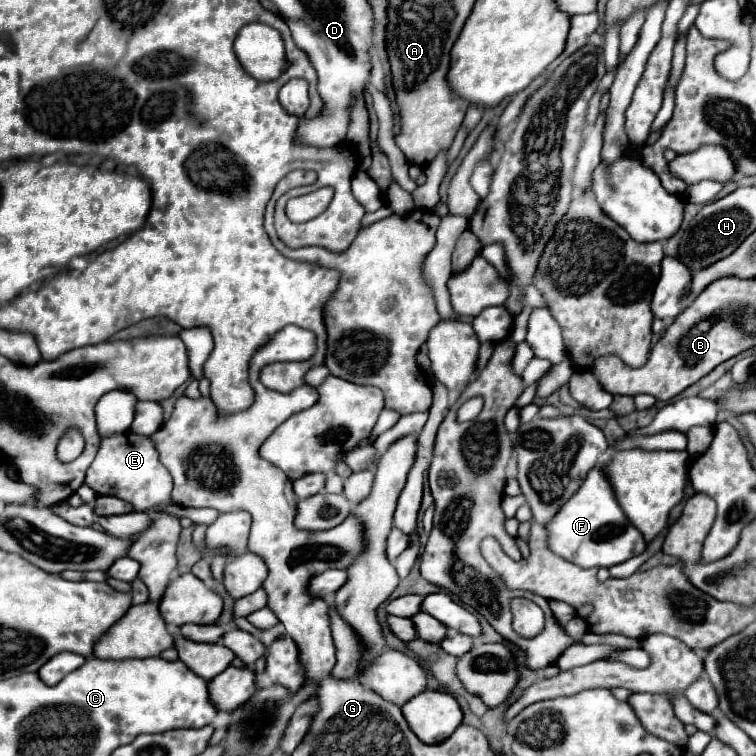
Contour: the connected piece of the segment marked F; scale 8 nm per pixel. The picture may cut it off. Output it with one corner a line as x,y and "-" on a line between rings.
593,468
581,484
581,488
575,492
575,496
571,496
571,500
563,504
557,516
551,518
551,524
545,526
547,546
557,556
563,556
573,564
579,564
581,568
609,568
641,554
647,548
647,542
641,536
641,532
627,522
627,516
623,514
613,496
611,484
599,468

